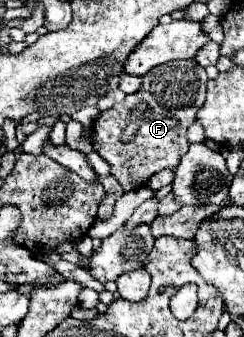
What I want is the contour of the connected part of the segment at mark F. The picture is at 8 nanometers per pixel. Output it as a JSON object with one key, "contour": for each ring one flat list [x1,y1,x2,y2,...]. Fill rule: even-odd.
{"contour":[[194,59,174,61,156,67,156,93,154,82,146,81,150,90,142,86,136,93,126,95,122,103,100,113,92,131,92,145,98,155,110,163,114,177,122,183,124,191,144,185,154,173,162,169,176,169,180,157,188,151,186,129,196,121,196,111,204,105,208,75]]}

